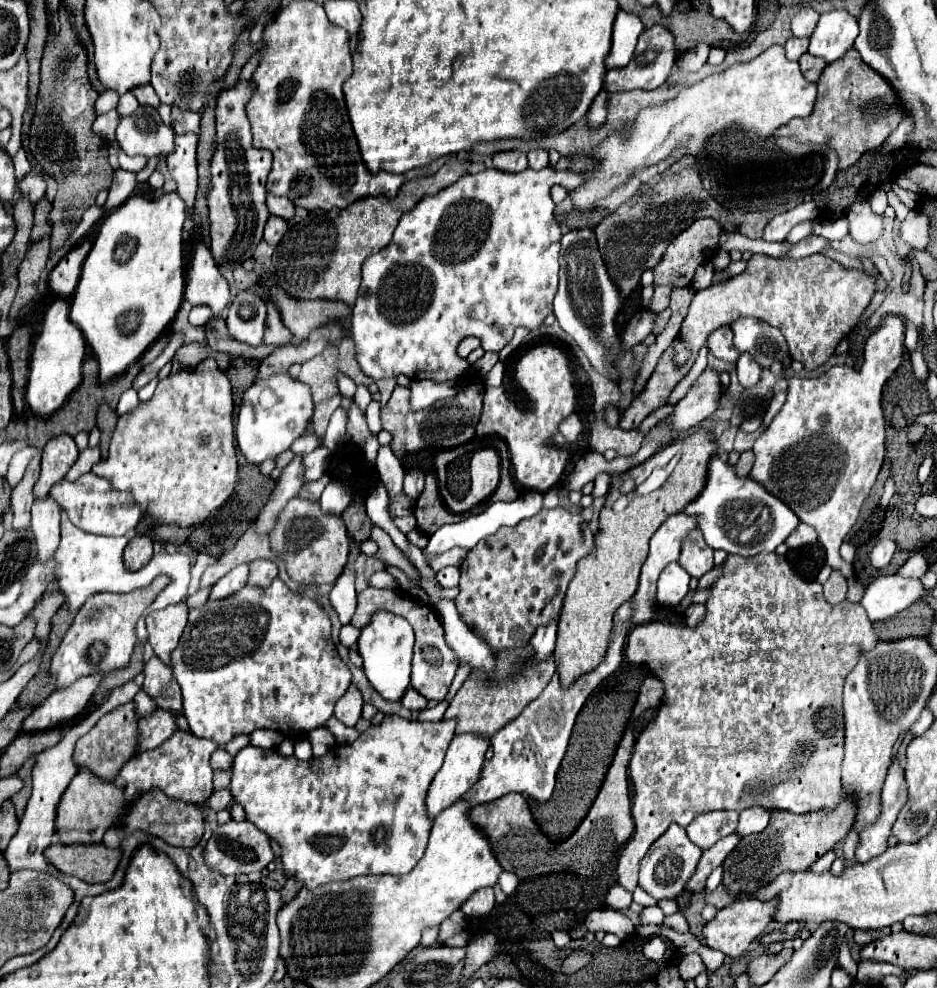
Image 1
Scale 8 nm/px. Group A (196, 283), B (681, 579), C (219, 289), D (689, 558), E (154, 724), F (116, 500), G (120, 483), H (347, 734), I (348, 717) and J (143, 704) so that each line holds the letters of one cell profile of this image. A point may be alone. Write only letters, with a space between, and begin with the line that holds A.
A C
B
D
E
F
G
H
I
J

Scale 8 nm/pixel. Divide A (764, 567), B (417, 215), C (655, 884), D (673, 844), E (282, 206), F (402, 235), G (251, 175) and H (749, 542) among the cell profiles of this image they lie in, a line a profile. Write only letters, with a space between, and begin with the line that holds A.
A
B F
C D
E
G
H

